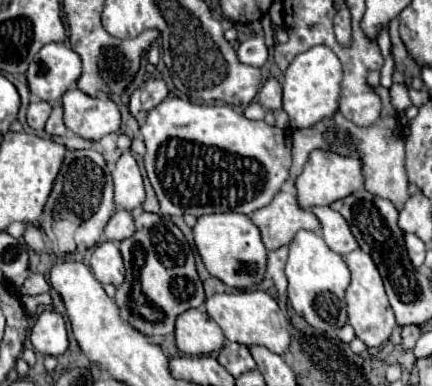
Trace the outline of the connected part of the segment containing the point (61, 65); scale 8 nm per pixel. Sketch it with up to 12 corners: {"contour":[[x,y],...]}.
{"contour":[[46,44],[32,60],[28,86],[60,100],[82,72],[66,44]]}

